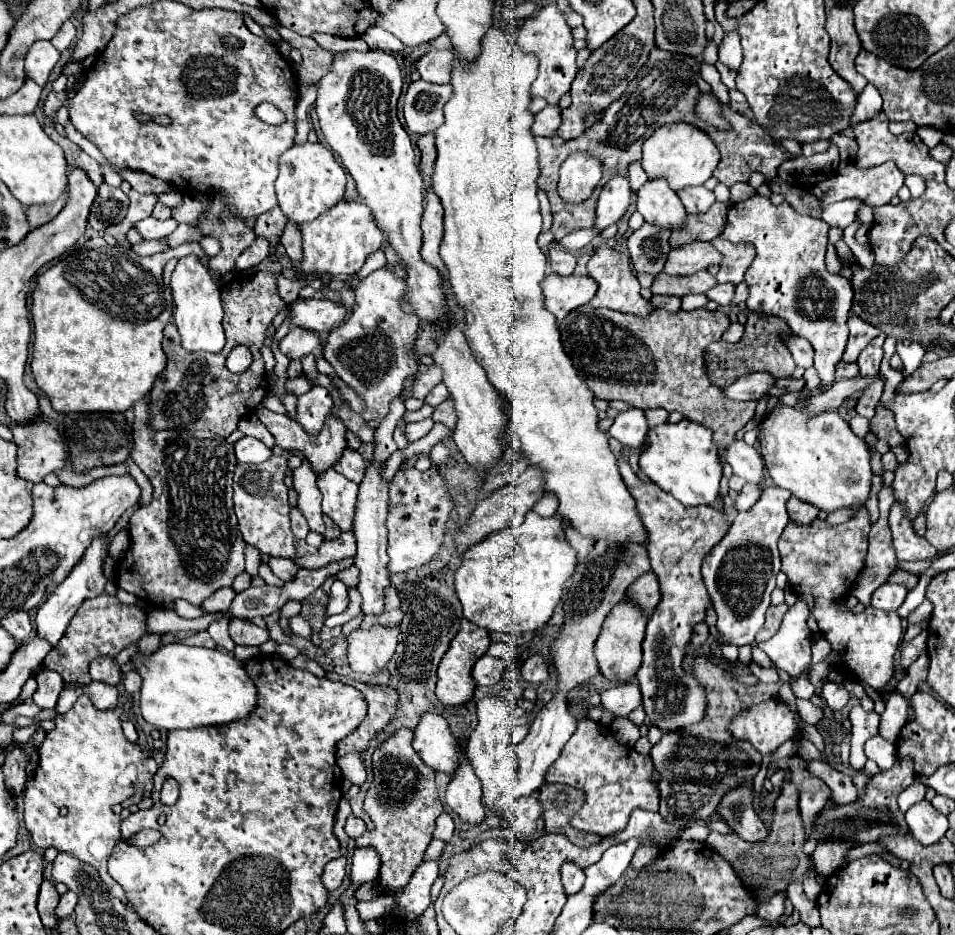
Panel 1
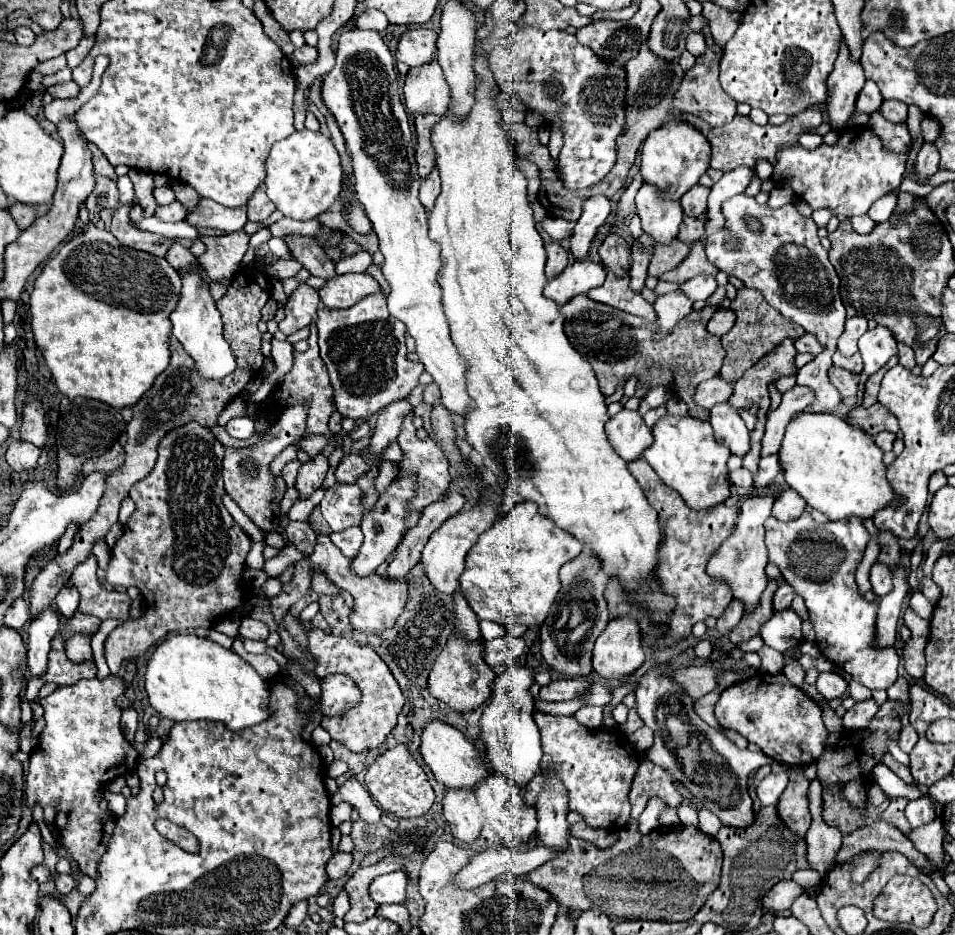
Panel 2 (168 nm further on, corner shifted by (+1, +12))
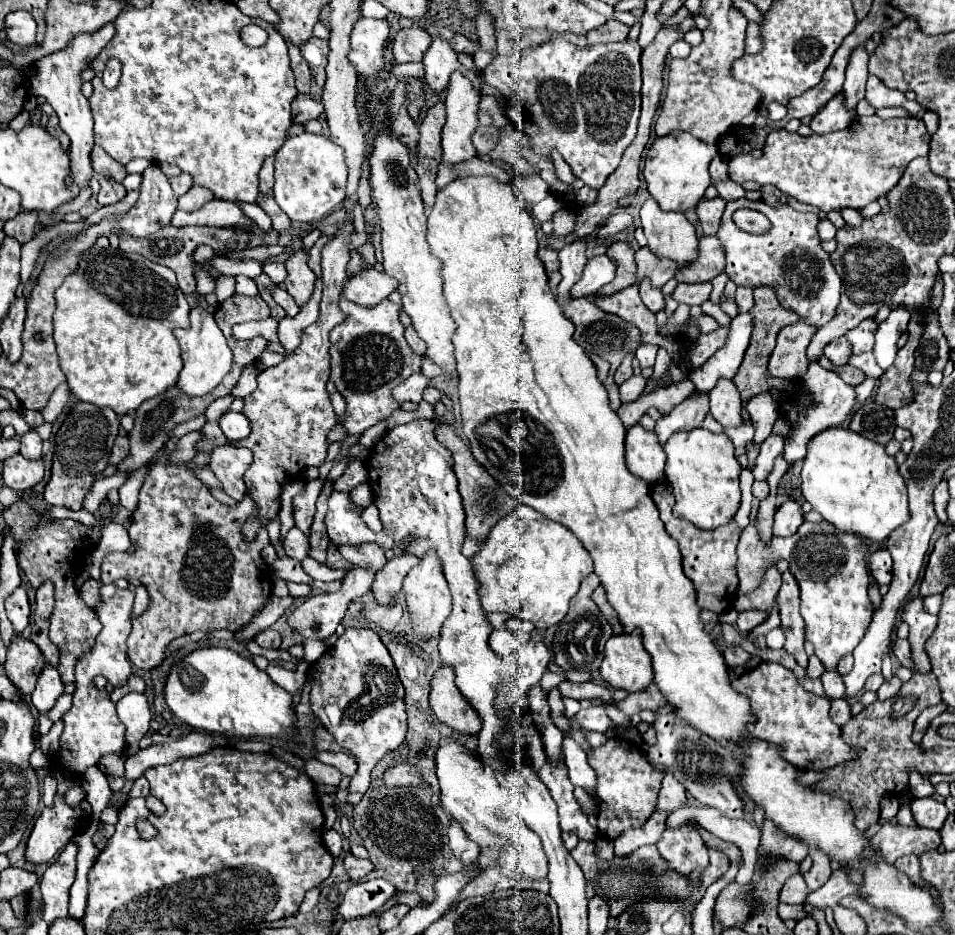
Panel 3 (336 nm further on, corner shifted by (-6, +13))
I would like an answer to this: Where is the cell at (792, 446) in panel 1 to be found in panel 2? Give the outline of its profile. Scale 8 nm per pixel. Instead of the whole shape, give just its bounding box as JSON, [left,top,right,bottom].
[779,413,893,519]

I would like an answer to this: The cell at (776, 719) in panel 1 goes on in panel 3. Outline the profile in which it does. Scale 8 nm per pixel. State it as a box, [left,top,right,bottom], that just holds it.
[732,662,858,770]

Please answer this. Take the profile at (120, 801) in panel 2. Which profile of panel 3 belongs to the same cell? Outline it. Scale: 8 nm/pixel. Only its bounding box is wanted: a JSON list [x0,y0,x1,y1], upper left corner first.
[80,766,112,818]

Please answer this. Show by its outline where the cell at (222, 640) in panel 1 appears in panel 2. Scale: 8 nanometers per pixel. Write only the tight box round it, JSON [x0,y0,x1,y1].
[233,639,281,679]

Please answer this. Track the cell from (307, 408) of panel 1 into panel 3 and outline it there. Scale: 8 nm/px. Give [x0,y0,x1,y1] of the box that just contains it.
[210,446,252,502]

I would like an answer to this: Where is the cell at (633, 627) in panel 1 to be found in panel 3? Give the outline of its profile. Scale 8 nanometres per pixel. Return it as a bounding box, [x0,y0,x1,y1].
[600,630,652,694]

